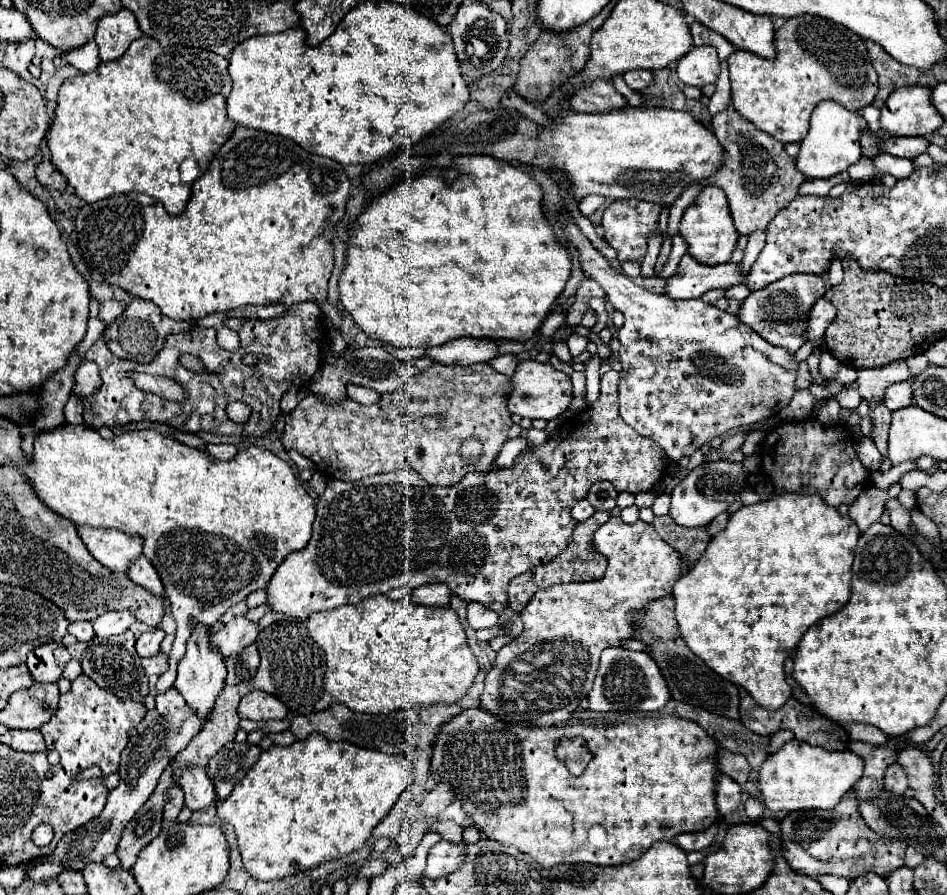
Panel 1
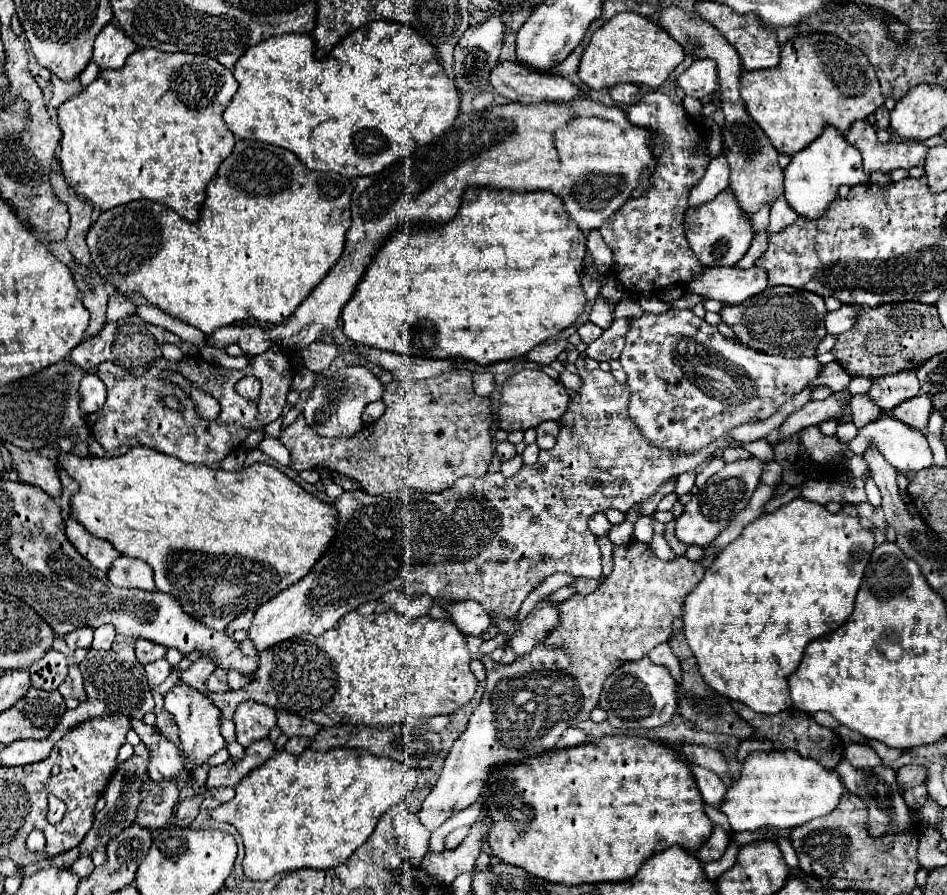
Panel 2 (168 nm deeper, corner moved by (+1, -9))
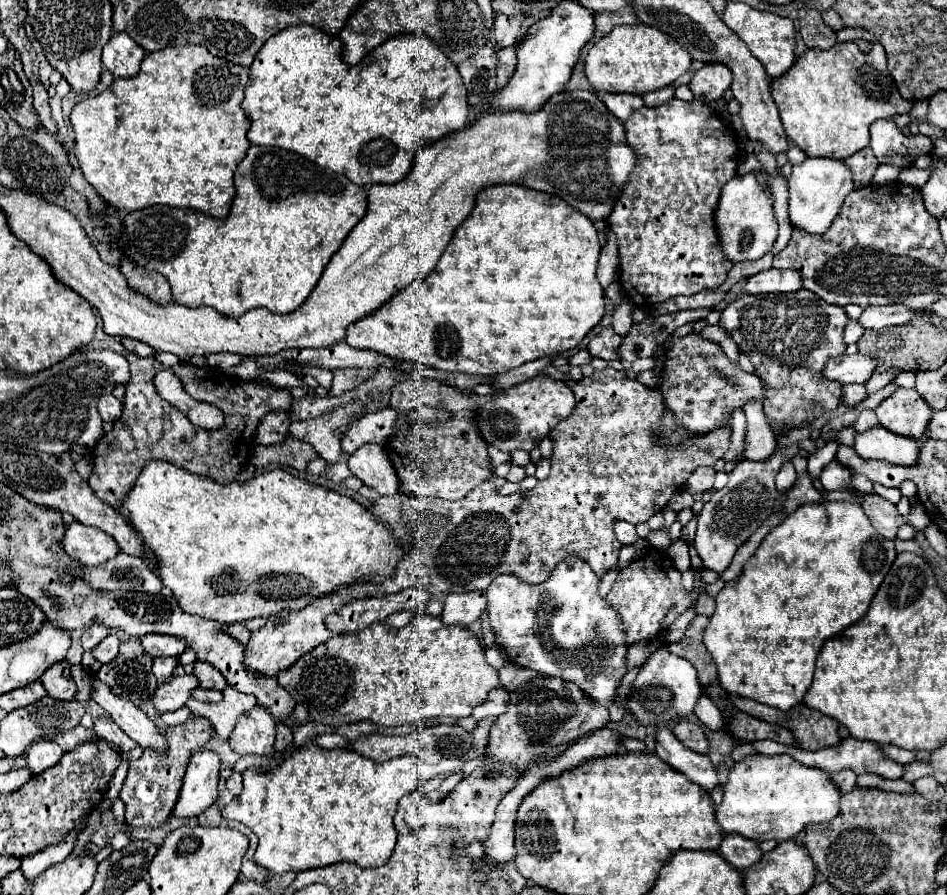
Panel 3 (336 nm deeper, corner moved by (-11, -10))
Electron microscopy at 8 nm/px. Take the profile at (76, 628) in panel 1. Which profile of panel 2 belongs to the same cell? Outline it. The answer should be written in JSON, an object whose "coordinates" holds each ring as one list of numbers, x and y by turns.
{"coordinates":[[78,628,66,636,70,648,90,648,92,646,92,628]]}

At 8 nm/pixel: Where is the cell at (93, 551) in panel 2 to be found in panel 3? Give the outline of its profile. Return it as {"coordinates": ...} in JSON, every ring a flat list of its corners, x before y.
{"coordinates":[[72,521,66,527,62,547,68,557,80,561,82,565,102,565,102,561,116,557,120,551,108,533,102,533,102,529,88,527,78,521]]}

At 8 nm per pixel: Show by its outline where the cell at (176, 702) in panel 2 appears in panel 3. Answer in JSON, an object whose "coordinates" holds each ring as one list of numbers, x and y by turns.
{"coordinates":[[198,751,188,761,184,783,178,801,172,809,172,817,194,819,204,813,218,799,218,773,220,759,212,751]]}

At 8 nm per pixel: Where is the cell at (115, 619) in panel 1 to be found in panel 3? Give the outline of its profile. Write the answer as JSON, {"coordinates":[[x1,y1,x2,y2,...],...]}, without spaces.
{"coordinates":[[110,633,102,643,98,643,98,645,92,649,92,655,94,655,100,663,108,663,108,661,112,661,112,659,118,655,118,645,120,645,118,637]]}

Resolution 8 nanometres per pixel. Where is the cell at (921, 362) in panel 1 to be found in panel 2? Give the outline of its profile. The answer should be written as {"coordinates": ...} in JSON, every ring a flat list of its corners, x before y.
{"coordinates":[[900,370,896,374,880,376,872,380,870,398,878,402,884,412,894,408,894,404,900,404,902,400,908,400,920,392,920,382,916,376,916,370]]}

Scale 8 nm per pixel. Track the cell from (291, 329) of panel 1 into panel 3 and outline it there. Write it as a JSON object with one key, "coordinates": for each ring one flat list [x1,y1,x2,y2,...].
{"coordinates":[[128,353,126,355,130,363,130,385,126,385,126,401,124,411,120,417,120,425,114,425,110,433,104,435,92,449,94,459,94,471,88,479,92,491,98,499,108,503,114,509,120,509,124,503,126,493,130,493,136,477,140,471,154,459,168,461,176,467,186,469,194,475,204,475,216,483,232,483,238,471,246,465,250,449,252,449,252,435,258,425,258,421,268,411,290,409,290,391,282,387,258,387,252,381,238,383,236,387,218,371,194,367,190,363,182,365,176,363,170,367,170,371,180,379,184,391,194,397,196,401,206,401,210,405,216,405,226,415,226,425,214,431,206,431,202,427,196,427,188,421,188,417,172,407,168,401,164,401,154,387,156,373,164,371,164,365,158,363,152,357,138,357]]}

